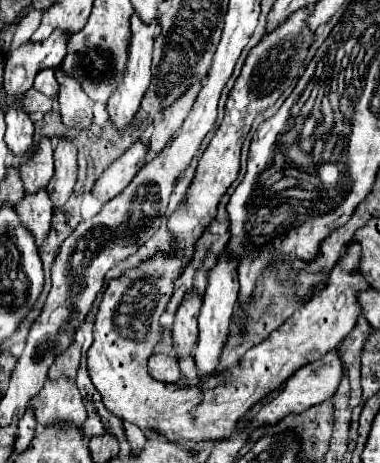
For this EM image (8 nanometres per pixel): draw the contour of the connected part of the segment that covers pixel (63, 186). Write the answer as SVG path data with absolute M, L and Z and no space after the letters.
M59 138L53 150L55 174L47 184L53 204L65 204L77 180L77 146L67 138Z

